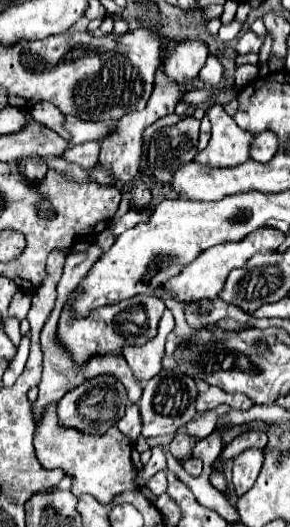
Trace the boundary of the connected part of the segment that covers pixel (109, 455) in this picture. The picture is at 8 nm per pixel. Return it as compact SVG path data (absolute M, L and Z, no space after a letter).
M50 405L44 419L36 427L34 447L36 447L36 457L40 465L44 465L44 469L62 469L64 475L72 479L70 491L74 495L92 493L102 505L108 505L114 495L136 489L132 485L132 471L136 477L136 469L132 469L130 461L132 441L124 437L116 427L108 429L102 437L84 435L76 429L60 429L56 419L56 405Z

